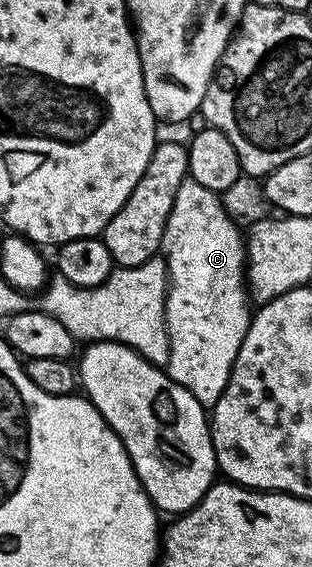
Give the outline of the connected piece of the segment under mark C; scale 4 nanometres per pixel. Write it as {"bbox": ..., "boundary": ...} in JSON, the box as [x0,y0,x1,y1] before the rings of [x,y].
{"bbox":[160,178,252,410],"boundary":[[[188,178],[180,182],[180,190],[176,190],[176,202],[172,202],[172,214],[168,214],[168,222],[164,226],[160,252],[166,261],[168,277],[166,333],[170,353],[164,371],[177,384],[184,386],[184,390],[188,390],[188,394],[192,394],[203,408],[210,410],[232,374],[236,354],[240,354],[240,346],[250,325],[252,307],[246,283],[246,241],[240,228],[222,208],[219,193]]]}

